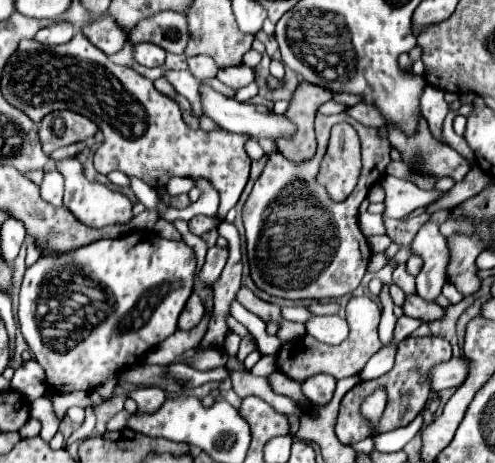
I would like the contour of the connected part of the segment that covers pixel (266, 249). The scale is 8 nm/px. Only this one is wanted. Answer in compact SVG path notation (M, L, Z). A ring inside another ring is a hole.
M341 113L341 115L317 115L315 117L315 133L317 133L317 155L301 165L293 165L291 161L287 161L281 153L271 153L269 161L261 173L261 177L255 181L255 187L243 207L243 223L245 223L245 237L247 237L247 259L249 259L249 269L251 269L251 279L255 281L255 285L265 291L271 293L273 297L285 297L285 299L331 299L331 297L341 297L347 293L353 293L365 271L367 271L367 263L371 259L371 247L367 243L367 239L363 237L361 229L359 229L359 205L361 201L367 197L369 189L381 179L381 175L385 175L385 167L389 165L391 157L391 145L387 139L377 137L377 129L365 127L361 123L357 123L355 119L351 119L349 115ZM347 121L355 127L355 131L361 137L361 151L363 151L363 167L361 167L361 177L359 183L355 187L355 191L341 203L333 203L325 191L323 185L319 185L315 181L317 173L319 173L319 165L323 161L323 151L327 149L327 139L329 139L329 131L335 123ZM293 183L305 183L309 189L309 195L295 195L293 191L287 193L287 187L291 187Z

